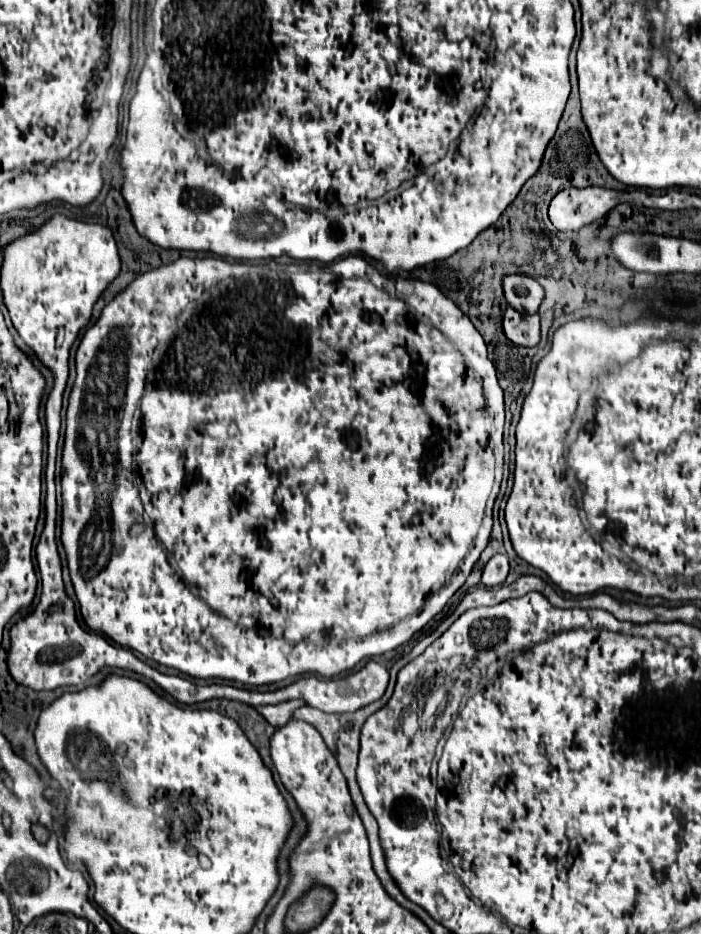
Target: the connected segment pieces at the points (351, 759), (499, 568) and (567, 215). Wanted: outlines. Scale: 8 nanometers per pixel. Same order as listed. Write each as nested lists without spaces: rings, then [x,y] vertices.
[[[373,702],[373,704],[361,708],[361,710],[353,712],[353,714],[325,714],[325,712],[321,712],[321,710],[313,710],[311,706],[301,706],[301,708],[297,708],[295,714],[293,714],[295,720],[303,720],[303,722],[313,724],[313,726],[319,730],[319,734],[323,736],[325,744],[327,744],[327,746],[331,748],[331,752],[337,756],[339,766],[341,766],[341,770],[343,770],[343,774],[345,774],[345,778],[347,778],[347,784],[349,784],[349,790],[351,790],[351,796],[353,796],[353,802],[355,802],[355,808],[357,808],[357,810],[367,808],[365,800],[363,800],[363,794],[361,794],[361,790],[359,790],[359,784],[357,784],[357,776],[355,776],[357,752],[359,752],[359,730],[361,730],[363,722],[365,722],[373,712],[377,712],[381,706],[383,706],[383,702]]]
[[[495,554],[495,556],[487,562],[487,566],[485,566],[485,570],[483,570],[483,580],[481,580],[481,584],[487,586],[487,588],[499,586],[499,584],[505,582],[507,574],[509,574],[509,560],[507,560],[507,556],[505,556],[505,554]]]
[[[565,188],[549,204],[549,220],[561,232],[581,230],[601,220],[611,208],[623,202],[623,192],[609,188]]]

